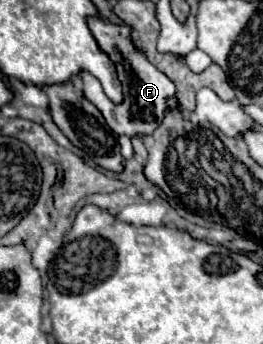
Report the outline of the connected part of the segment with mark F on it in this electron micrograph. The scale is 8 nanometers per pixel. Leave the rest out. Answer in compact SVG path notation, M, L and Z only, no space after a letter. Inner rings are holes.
M89 18L89 28L91 28L93 36L95 36L99 48L103 52L107 52L111 56L111 60L115 62L119 80L123 82L125 100L123 100L123 104L113 104L105 96L99 80L93 78L91 74L83 74L81 72L85 98L101 110L101 114L105 116L105 120L107 120L107 124L109 124L109 128L113 132L125 134L125 136L147 136L147 134L153 134L153 130L163 122L167 108L177 108L177 110L181 108L179 100L177 100L177 94L175 94L173 82L163 72L159 72L141 52L137 52L137 48L129 40L131 26L127 26L127 24L117 26L117 24L111 24L109 20L105 20L105 18Z

